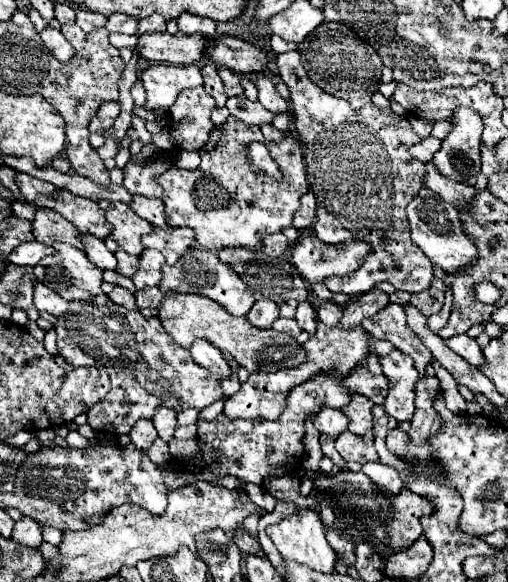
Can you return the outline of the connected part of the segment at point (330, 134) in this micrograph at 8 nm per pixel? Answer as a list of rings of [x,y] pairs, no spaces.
[[[296,50],[278,54],[276,64],[282,82],[292,94],[294,126],[298,140],[304,144],[308,184],[318,206],[336,216],[352,234],[364,236],[372,248],[358,270],[344,278],[328,278],[324,282],[328,290],[352,296],[368,292],[380,282],[390,282],[396,290],[410,294],[430,288],[434,276],[430,258],[410,240],[406,220],[406,206],[424,182],[422,162],[408,154],[408,148],[420,142],[420,138],[406,116],[398,116],[390,108],[376,108],[374,104],[354,110],[346,100],[330,96],[308,78]]]

